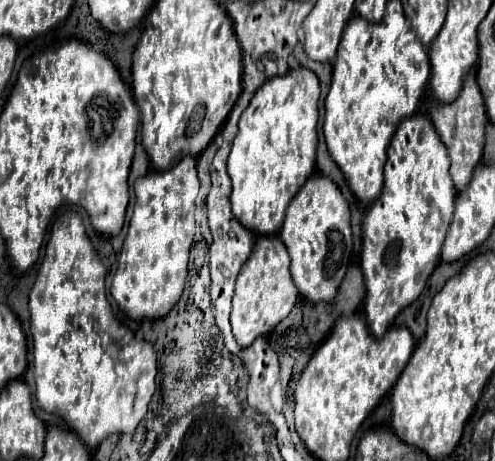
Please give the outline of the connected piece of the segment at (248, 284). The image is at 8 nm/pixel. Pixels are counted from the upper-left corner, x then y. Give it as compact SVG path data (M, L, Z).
M277 234L257 238L253 252L247 264L243 264L235 282L231 328L239 346L251 346L257 336L269 334L295 306L299 290L293 284L289 262L289 252Z

